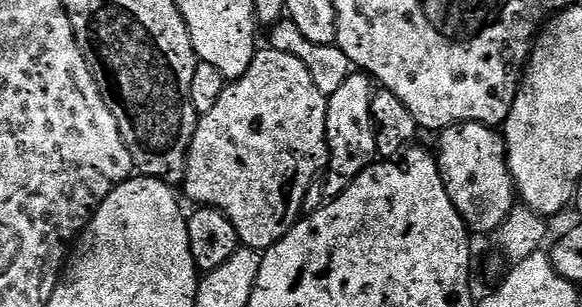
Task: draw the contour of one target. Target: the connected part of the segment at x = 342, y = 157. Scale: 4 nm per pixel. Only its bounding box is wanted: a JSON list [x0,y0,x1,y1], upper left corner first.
[304,73,376,211]

